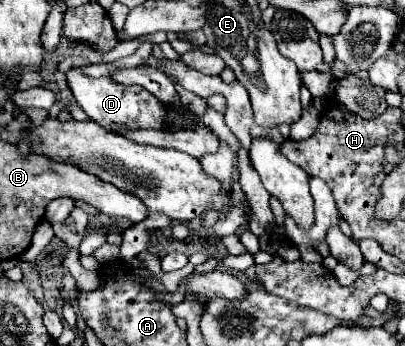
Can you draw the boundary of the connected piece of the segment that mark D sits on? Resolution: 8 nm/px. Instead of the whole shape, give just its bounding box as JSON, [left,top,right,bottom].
[67,68,175,130]

